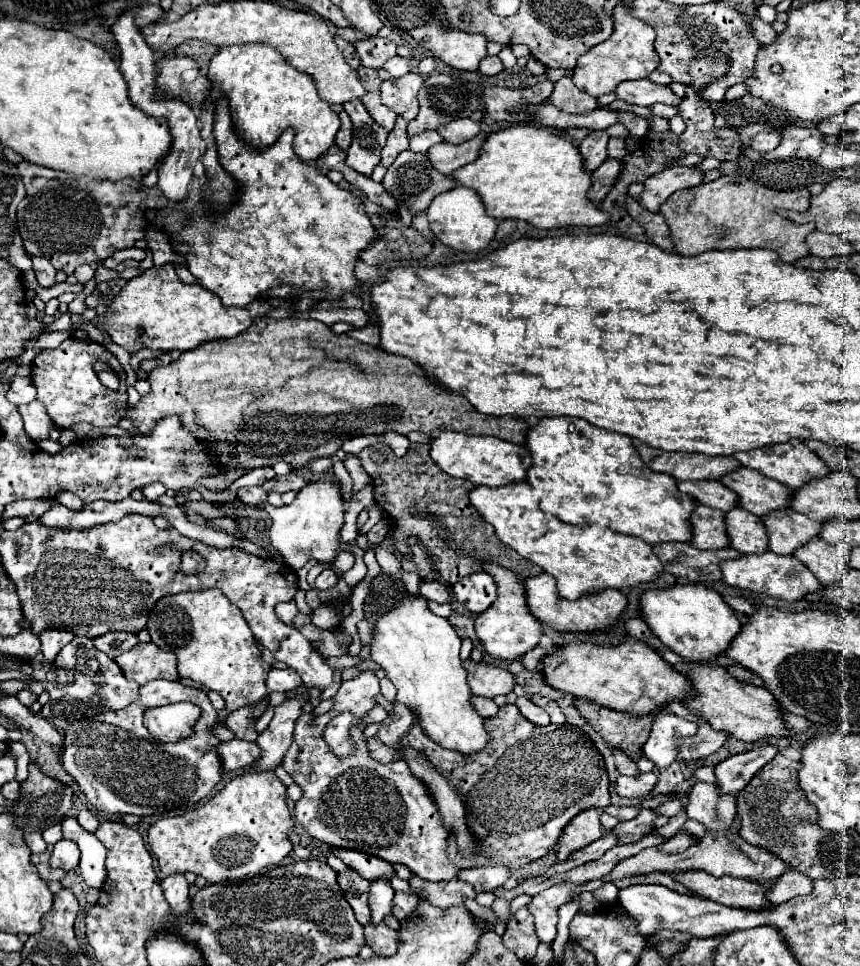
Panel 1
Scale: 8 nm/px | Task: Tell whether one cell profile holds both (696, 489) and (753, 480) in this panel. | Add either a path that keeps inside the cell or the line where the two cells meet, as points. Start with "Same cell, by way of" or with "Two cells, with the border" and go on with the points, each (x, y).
Two cells, with the border (721, 480), (721, 482), (724, 485), (726, 485), (726, 487), (729, 487), (730, 489), (732, 489), (732, 491), (735, 491), (738, 494), (739, 506)

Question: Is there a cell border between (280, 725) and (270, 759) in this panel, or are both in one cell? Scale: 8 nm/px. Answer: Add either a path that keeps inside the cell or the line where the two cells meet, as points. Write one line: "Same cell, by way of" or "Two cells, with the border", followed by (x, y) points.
Same cell, by way of (278, 742)

